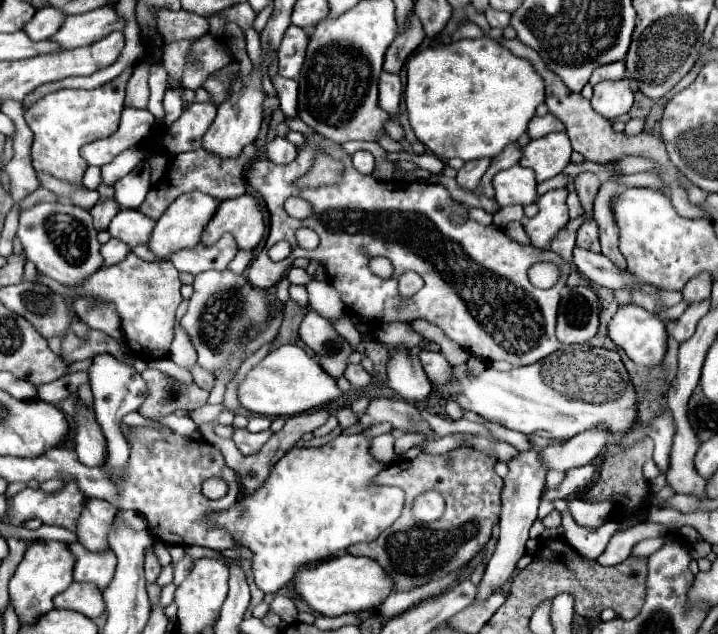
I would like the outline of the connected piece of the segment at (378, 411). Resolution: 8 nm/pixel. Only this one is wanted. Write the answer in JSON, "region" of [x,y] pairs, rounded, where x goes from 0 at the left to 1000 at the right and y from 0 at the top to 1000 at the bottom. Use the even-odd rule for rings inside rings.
{"region":[[[524,628],[515,634],[510,653],[499,662],[499,669],[504,672],[521,672],[532,666],[540,666],[546,669],[546,675],[560,678],[565,685],[591,685],[591,691],[607,688],[607,681],[585,656],[582,644],[565,631]]]}

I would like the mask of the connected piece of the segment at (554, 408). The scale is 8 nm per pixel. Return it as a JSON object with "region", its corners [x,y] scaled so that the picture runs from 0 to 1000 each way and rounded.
{"region":[[[797,543],[797,546],[783,546],[780,552],[769,555],[769,562],[760,562],[747,574],[721,577],[713,580],[710,587],[694,587],[688,580],[674,580],[663,593],[652,593],[646,580],[632,587],[635,596],[624,609],[613,609],[618,628],[632,628],[641,637],[641,644],[657,647],[680,666],[691,666],[696,672],[727,681],[733,688],[760,685],[760,691],[769,694],[791,694],[833,669],[838,669],[850,685],[869,685],[889,666],[886,612],[864,568],[861,552],[827,549],[822,543]]]}

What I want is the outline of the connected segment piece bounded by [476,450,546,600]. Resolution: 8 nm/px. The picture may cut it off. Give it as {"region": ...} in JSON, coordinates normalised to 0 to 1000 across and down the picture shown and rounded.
{"region":[[[747,710],[721,713],[721,719],[716,719],[708,729],[708,748],[702,754],[702,770],[699,770],[699,808],[696,808],[694,861],[691,861],[685,880],[680,883],[677,902],[669,915],[669,921],[666,921],[663,946],[674,946],[677,940],[696,931],[708,918],[713,902],[719,899],[719,886],[733,874],[735,839],[738,839],[744,820],[749,817],[747,811],[749,811],[752,782],[755,782],[755,773],[758,773],[758,754],[760,754],[760,741],[758,741],[758,732],[755,732]]]}

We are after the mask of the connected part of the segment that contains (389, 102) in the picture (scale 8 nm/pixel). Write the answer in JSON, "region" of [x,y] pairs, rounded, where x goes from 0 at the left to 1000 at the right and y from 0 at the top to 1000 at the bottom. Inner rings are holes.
{"region":[[[532,114],[529,117],[529,170],[538,174],[549,189],[554,189],[554,164],[560,151],[560,129],[554,117]]]}

